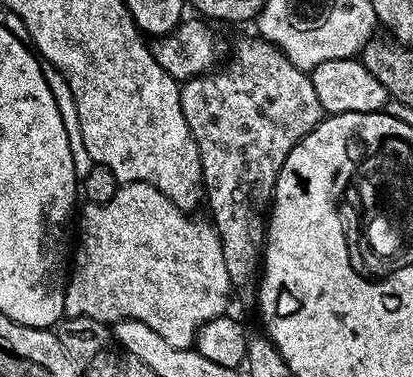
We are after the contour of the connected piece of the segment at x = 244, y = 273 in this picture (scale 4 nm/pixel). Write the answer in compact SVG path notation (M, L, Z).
M252 38L238 41L233 60L222 71L217 69L195 79L186 79L181 87L183 117L187 117L191 137L199 149L203 195L209 198L211 222L221 238L223 265L227 265L230 284L234 288L241 287L242 301L250 304L255 299L254 284L259 279L259 260L267 230L266 216L261 216L261 202L264 199L266 202L266 193L272 192L283 161L287 161L287 153L291 153L311 129L319 126L323 118L319 97L315 97L315 85L311 85L308 74L300 71L274 43Z

